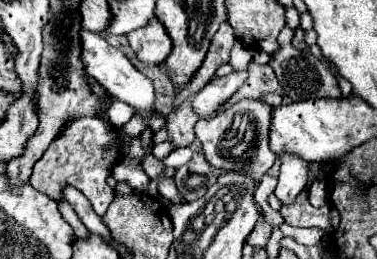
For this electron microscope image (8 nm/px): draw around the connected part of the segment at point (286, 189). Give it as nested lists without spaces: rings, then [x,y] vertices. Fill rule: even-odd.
[[[282,157],[282,167],[278,175],[278,185],[274,189],[274,195],[282,205],[290,205],[298,193],[308,183],[308,169],[306,161],[300,161],[296,157]]]

